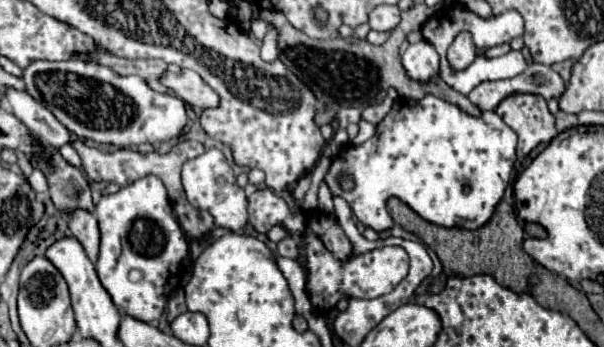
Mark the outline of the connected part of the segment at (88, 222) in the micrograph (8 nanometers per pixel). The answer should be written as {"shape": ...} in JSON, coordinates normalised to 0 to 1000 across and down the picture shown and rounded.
{"shape":[[[131,602],[131,608],[114,620],[114,660],[118,660],[121,683],[137,706],[144,741],[154,758],[161,758],[161,746],[164,746],[164,689],[167,689],[161,631],[151,614]]]}

